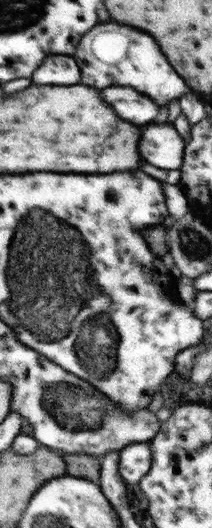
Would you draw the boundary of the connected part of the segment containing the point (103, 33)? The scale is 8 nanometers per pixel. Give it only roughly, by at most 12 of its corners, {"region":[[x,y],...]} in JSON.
{"region":[[115,21],[79,42],[81,84],[165,109],[191,92],[152,36]]}

